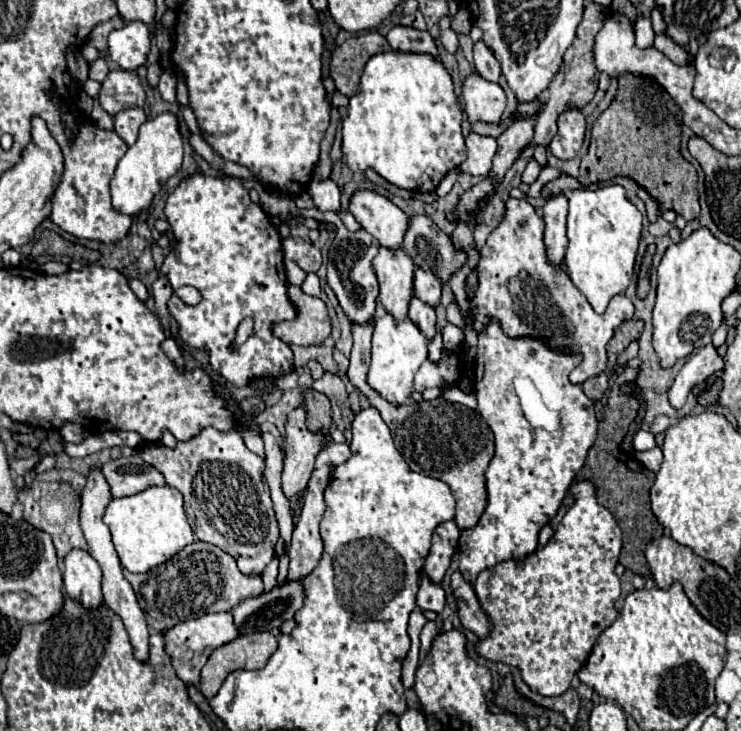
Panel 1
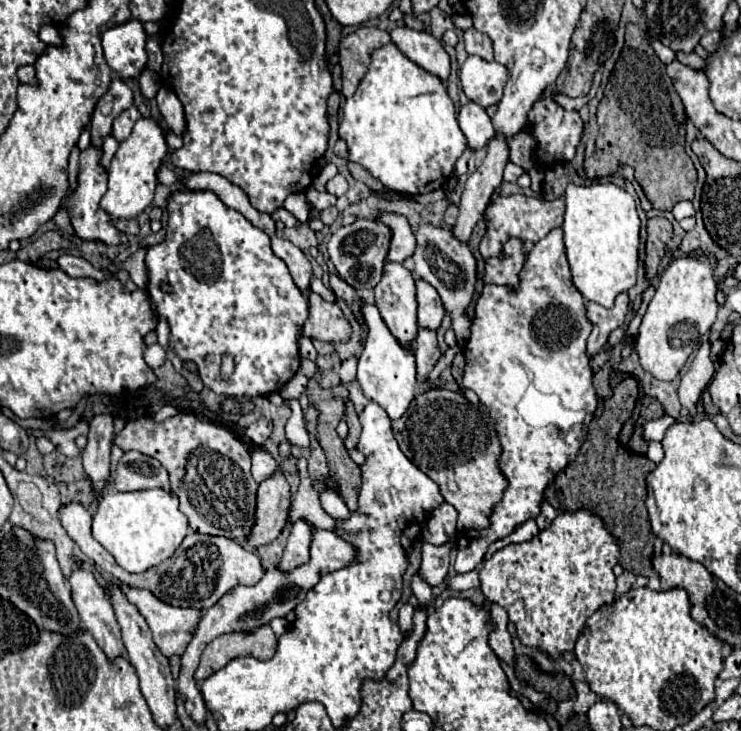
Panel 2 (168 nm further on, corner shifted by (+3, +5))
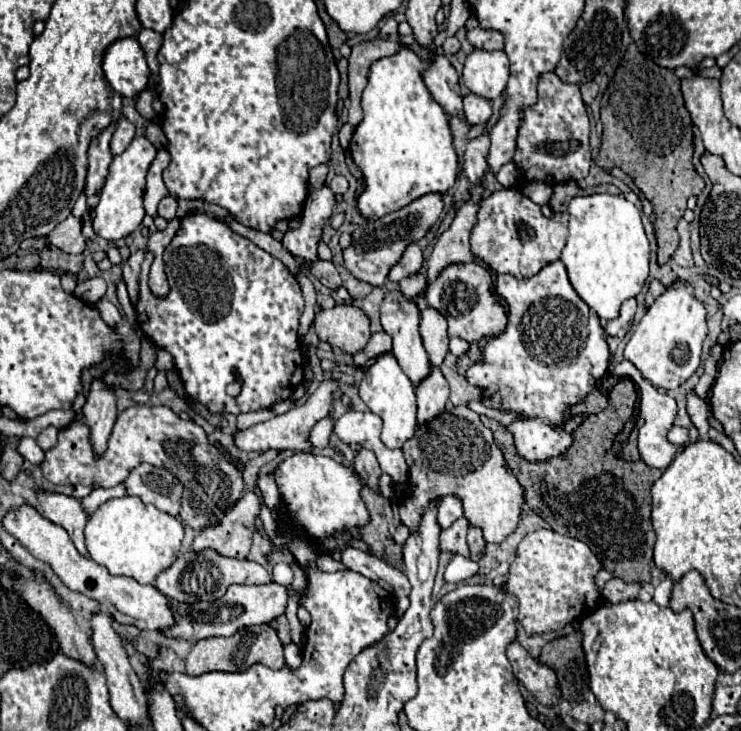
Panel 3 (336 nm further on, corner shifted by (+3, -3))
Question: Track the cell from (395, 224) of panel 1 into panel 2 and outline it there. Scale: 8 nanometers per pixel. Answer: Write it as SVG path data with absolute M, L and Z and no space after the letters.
M383 212L383 214L375 216L373 220L381 220L381 224L385 224L393 232L387 260L403 262L405 258L409 258L415 252L415 236L413 236L413 230L403 214Z

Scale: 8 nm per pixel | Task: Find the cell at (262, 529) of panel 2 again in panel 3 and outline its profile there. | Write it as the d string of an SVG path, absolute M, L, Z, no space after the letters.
M243 494L229 512L221 518L221 524L203 528L193 544L193 552L201 552L205 548L211 548L219 552L221 556L243 560L249 554L251 538L255 532L253 518L259 516L259 498L255 494Z

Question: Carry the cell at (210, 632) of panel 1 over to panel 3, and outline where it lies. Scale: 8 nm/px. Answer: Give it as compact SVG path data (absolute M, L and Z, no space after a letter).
M23 504L21 508L7 512L3 516L3 528L11 536L15 536L37 560L49 564L69 590L95 598L103 608L109 610L109 614L119 624L133 624L137 628L147 628L147 630L163 630L165 626L171 626L175 622L173 612L167 608L165 596L161 596L161 592L157 592L153 584L143 586L129 576L113 576L105 566L93 562L87 556L81 556L75 544L71 542L69 534L65 532L65 528L43 518L35 506Z

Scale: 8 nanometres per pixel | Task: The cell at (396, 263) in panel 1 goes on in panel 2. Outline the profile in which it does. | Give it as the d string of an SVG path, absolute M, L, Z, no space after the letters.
M385 262L383 278L375 286L375 306L393 336L403 346L411 346L417 336L417 302L415 282L403 264Z

